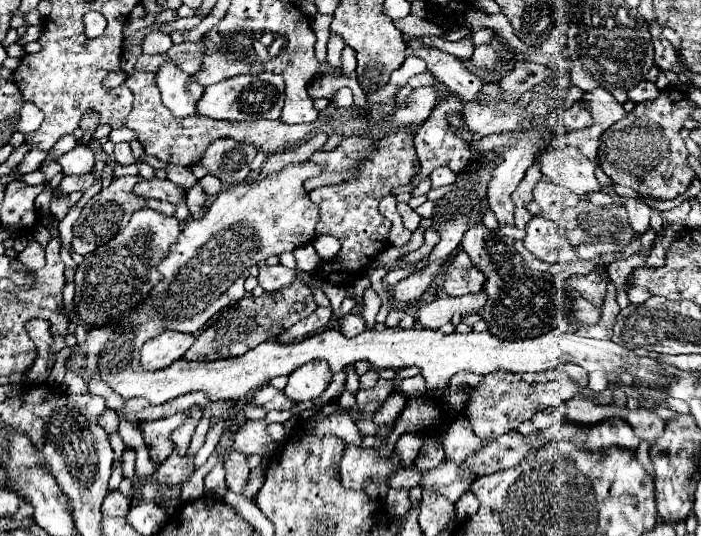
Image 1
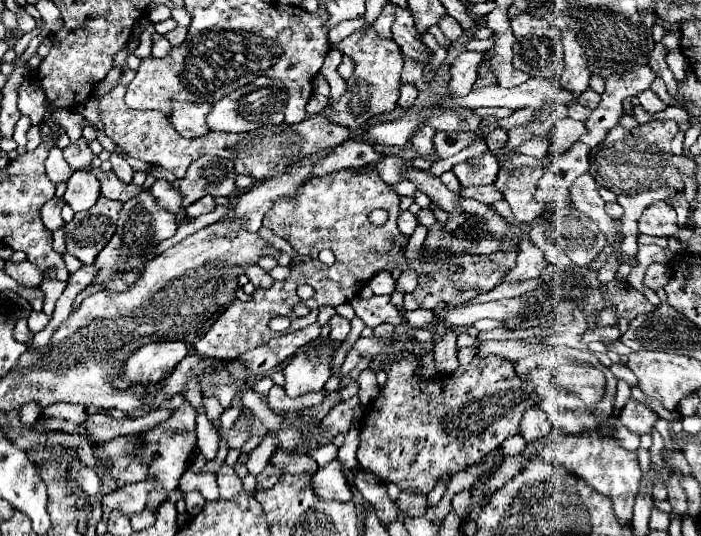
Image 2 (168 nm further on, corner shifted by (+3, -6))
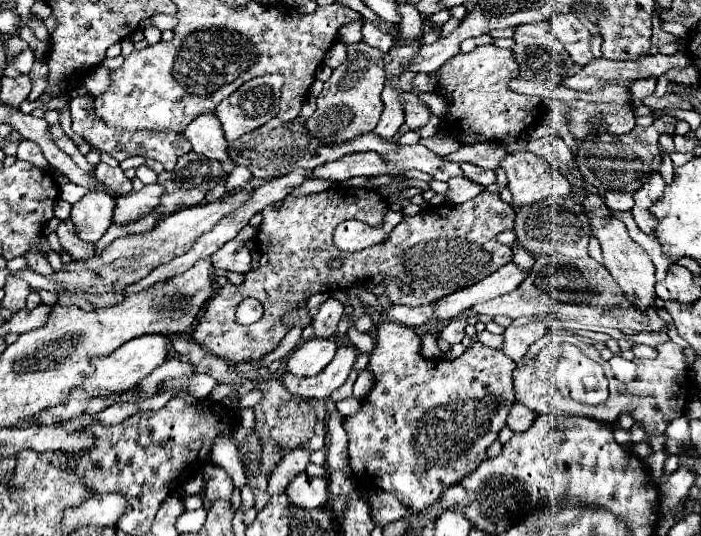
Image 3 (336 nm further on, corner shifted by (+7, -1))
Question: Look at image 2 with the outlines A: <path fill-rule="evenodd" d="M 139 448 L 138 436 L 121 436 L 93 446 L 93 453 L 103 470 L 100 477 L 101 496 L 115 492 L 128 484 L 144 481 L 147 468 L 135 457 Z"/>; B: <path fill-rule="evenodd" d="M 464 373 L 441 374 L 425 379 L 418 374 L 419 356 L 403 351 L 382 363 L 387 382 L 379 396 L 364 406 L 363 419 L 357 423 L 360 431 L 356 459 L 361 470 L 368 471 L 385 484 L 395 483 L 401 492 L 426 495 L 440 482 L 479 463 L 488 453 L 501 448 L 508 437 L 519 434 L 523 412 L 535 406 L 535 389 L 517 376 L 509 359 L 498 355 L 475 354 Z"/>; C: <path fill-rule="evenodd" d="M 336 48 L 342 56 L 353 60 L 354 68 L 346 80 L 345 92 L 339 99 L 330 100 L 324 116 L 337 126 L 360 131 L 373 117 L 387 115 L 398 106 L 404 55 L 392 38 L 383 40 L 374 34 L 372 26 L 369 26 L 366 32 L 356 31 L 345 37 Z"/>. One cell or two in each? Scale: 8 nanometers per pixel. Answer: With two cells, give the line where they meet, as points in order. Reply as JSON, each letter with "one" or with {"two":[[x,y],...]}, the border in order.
{"A":"one","B":"one","C":"one"}

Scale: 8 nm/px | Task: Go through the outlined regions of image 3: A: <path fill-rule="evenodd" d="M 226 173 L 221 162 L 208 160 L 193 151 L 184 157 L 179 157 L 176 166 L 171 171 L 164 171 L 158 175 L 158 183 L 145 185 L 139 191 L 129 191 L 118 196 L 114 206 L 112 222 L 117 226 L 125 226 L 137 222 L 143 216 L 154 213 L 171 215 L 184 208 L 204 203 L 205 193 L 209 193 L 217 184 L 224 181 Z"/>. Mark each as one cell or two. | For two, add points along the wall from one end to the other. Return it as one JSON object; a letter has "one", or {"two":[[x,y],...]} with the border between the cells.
{"A":{"two":[[157,183],[161,186],[162,193],[156,210]]}}

